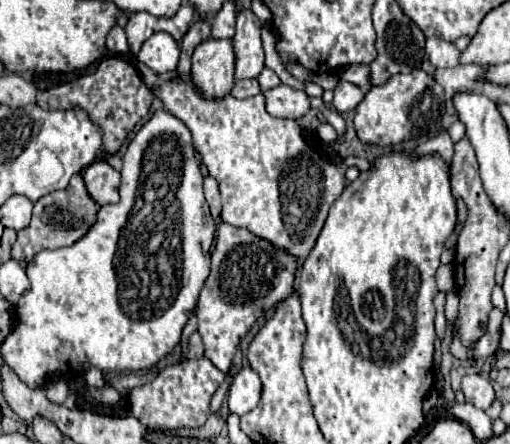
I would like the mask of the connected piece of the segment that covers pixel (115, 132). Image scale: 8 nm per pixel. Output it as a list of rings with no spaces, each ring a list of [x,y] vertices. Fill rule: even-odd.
[[[113,56],[103,58],[95,74],[87,74],[73,82],[45,90],[39,96],[37,104],[43,110],[69,110],[73,106],[83,108],[89,114],[89,120],[95,122],[103,132],[103,150],[107,154],[115,154],[125,142],[127,134],[135,128],[135,124],[149,112],[151,102],[153,94],[141,80],[135,66]]]

